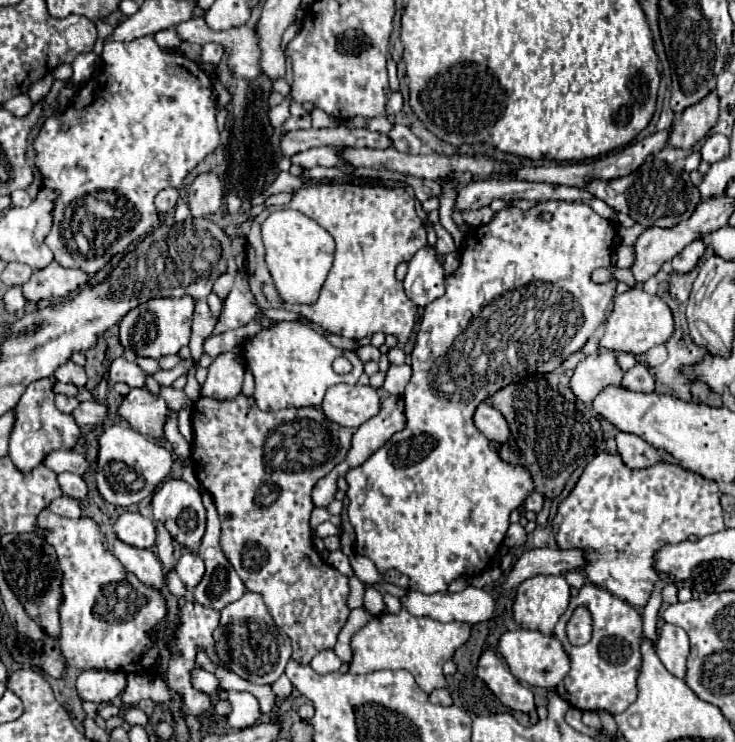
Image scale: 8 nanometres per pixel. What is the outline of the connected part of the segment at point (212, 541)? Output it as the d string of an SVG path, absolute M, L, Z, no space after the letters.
M201 490L203 494L203 504L205 504L205 510L207 510L207 528L205 528L205 536L201 540L201 546L199 546L199 556L203 558L207 570L205 570L205 576L203 580L199 582L199 586L193 590L193 596L199 604L203 606L209 606L209 608L225 608L227 604L235 602L237 598L241 598L241 594L245 594L245 584L241 582L241 578L237 576L237 572L233 570L233 566L229 566L229 560L223 556L221 548L219 548L219 532L221 532L221 524L219 524L219 518L217 518L217 512L215 512L215 506L213 506L213 498L207 490Z

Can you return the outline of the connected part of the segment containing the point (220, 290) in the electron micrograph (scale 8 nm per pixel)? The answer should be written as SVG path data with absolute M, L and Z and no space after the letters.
M221 274L221 278L217 278L217 282L213 284L213 292L215 292L221 300L227 298L227 294L229 294L231 288L233 288L233 276L231 276L231 274Z

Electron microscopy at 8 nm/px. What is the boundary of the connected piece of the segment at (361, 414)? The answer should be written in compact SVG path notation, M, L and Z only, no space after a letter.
M337 384L327 390L321 410L339 426L359 428L381 410L381 400L377 390L369 384Z

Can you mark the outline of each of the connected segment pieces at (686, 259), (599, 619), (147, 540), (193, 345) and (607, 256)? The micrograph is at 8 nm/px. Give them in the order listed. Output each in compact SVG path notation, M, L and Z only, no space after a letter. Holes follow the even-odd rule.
M701 240L691 242L689 246L685 246L685 248L671 260L673 270L675 270L677 274L689 274L689 272L697 266L697 262L701 260L703 252L705 252L705 246L703 246Z
M587 582L575 598L571 598L569 608L559 618L555 626L555 638L559 638L571 656L571 670L563 680L563 696L567 702L579 710L605 710L609 714L619 714L629 708L637 698L637 676L641 668L641 614L625 600L613 596L601 586ZM583 604L589 608L593 618L593 636L583 646L573 646L567 640L565 626L573 616L575 608Z
M125 512L115 522L115 536L121 538L125 544L137 546L137 548L153 548L157 540L155 522L151 518L145 518L139 512Z
M199 300L195 304L195 312L193 312L193 328L191 328L191 342L189 342L189 348L191 348L191 356L193 360L197 362L199 356L203 354L203 340L213 332L215 328L215 318L211 316L209 312L209 306L207 306L207 300Z
M553 200L541 202L527 212L521 212L519 208L501 210L495 214L495 218L489 224L483 224L483 226L469 230L467 246L461 252L461 266L451 278L445 280L447 292L441 298L437 298L435 302L431 302L429 306L425 306L425 312L423 312L423 320L421 320L419 332L417 332L415 350L411 354L413 376L411 376L405 392L403 392L405 416L407 416L405 428L401 432L393 434L393 438L385 446L381 446L361 466L351 468L344 476L347 484L349 484L347 494L351 494L351 526L355 530L355 552L361 556L367 554L367 558L371 558L375 562L375 566L381 574L385 574L389 568L395 568L395 570L409 576L411 590L419 590L423 594L437 594L437 592L445 592L453 580L457 580L461 576L473 578L473 572L477 576L479 572L483 572L487 568L489 560L493 558L493 554L497 552L497 548L501 546L501 542L507 534L509 514L517 506L521 506L529 494L535 492L535 484L533 484L533 476L525 464L521 466L521 464L505 462L497 454L497 450L493 450L489 446L489 440L473 426L473 412L475 412L479 402L489 398L491 392L497 392L499 388L503 388L511 382L519 382L527 374L545 374L545 372L557 370L561 366L561 362L567 356L581 350L581 346L595 332L595 328L605 322L607 306L615 298L617 282L595 284L595 282L591 282L591 272L599 266L611 266L611 252L615 248L615 234L617 234L615 224L601 218L599 214L595 214L587 204L553 202ZM545 212L551 212L551 220L541 218L541 214L545 214ZM493 360L501 360L501 370L497 370L497 366L493 366Z

